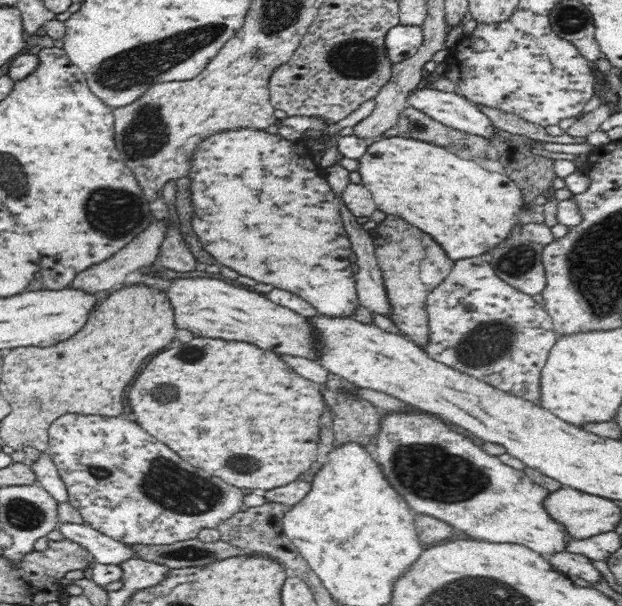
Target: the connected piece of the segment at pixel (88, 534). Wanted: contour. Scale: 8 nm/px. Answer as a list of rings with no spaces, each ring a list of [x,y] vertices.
[[[60,523],[57,528],[64,539],[80,543],[88,550],[96,563],[119,565],[122,561],[134,558],[132,548],[96,531],[89,524]]]

